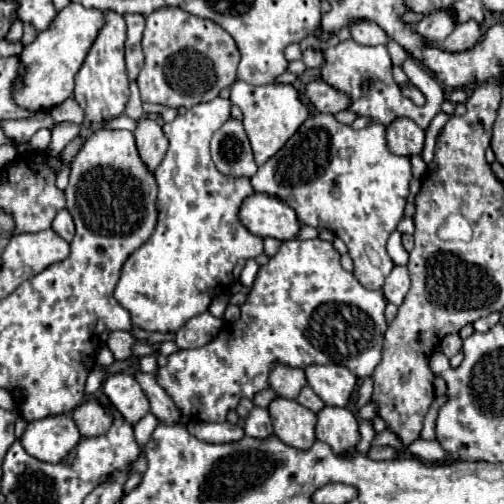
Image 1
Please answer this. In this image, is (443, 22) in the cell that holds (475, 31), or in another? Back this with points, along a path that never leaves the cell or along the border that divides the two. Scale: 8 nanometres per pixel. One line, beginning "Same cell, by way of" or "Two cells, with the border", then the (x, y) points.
Two cells, with the border (438, 46), (453, 32), (456, 25)

